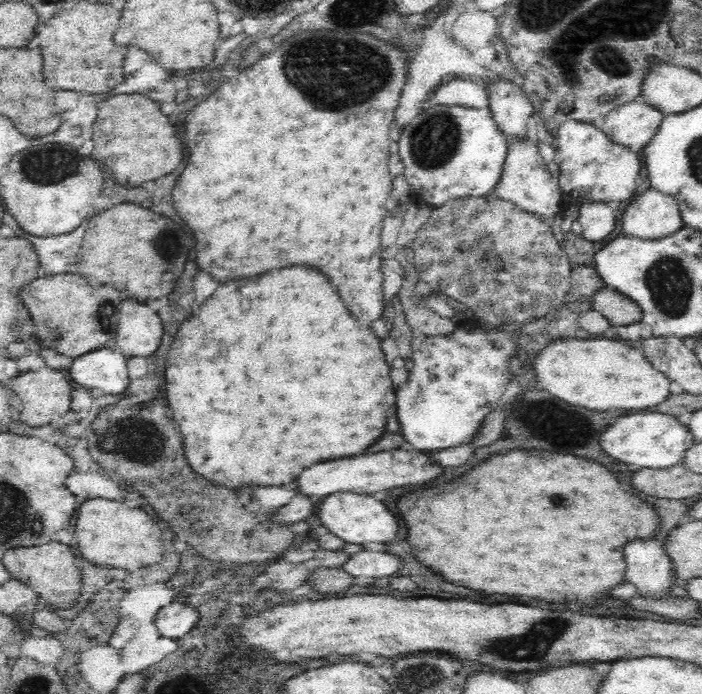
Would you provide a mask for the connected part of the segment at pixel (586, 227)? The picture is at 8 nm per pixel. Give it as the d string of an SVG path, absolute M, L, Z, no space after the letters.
M584 202L579 211L577 220L586 240L602 240L616 226L617 216L606 202Z

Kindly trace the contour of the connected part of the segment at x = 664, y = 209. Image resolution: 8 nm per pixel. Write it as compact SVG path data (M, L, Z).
M644 190L624 210L622 232L638 238L664 238L684 224L678 203L670 194Z

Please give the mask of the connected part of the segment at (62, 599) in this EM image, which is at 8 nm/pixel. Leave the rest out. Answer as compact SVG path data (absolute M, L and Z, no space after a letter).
M50 542L42 546L14 547L3 552L1 563L15 581L29 585L30 588L48 602L52 609L69 609L74 606L81 593L82 575L74 567L76 557L72 555L69 544Z

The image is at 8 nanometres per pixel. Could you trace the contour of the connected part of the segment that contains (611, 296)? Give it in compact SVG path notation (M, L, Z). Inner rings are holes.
M616 289L597 290L591 298L591 305L591 309L600 312L611 325L626 326L642 320L642 309Z

